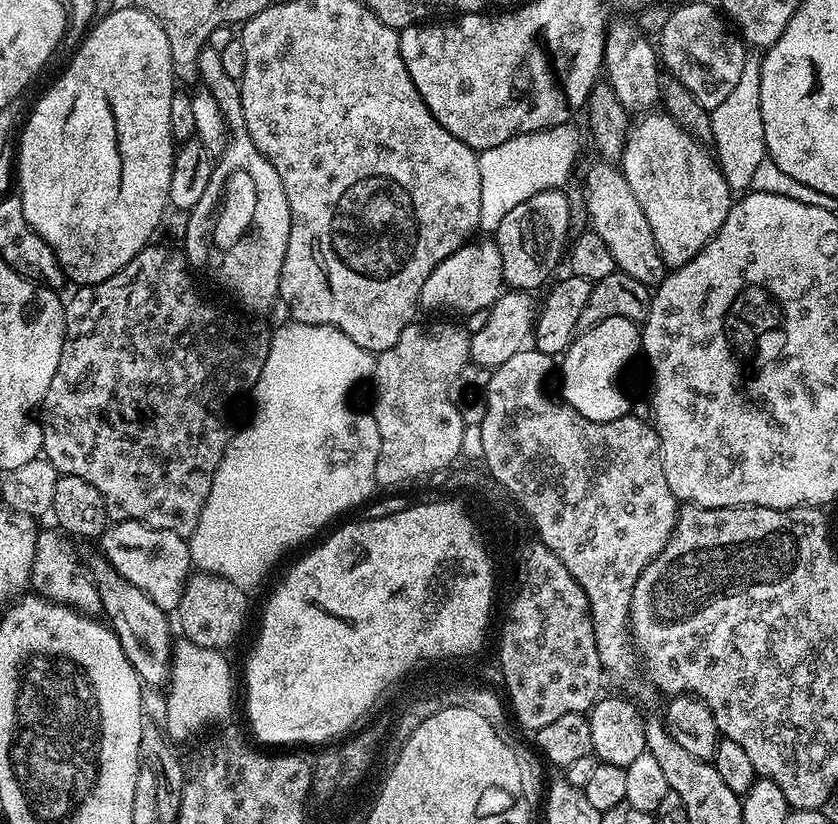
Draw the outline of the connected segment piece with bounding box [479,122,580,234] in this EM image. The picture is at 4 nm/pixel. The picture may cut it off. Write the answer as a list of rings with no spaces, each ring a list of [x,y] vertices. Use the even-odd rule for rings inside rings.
[[[569,122],[537,132],[527,132],[479,153],[482,178],[480,228],[488,231],[485,233],[495,233],[502,218],[506,218],[506,214],[510,214],[518,202],[526,202],[526,198],[542,190],[565,187],[564,183],[576,164],[576,154],[580,150],[580,132],[574,125]]]

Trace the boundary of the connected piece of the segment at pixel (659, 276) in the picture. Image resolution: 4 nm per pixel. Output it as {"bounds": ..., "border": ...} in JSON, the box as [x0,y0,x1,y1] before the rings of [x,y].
{"bounds":[582,160,667,286],"border":[[[596,160],[596,163],[589,166],[584,176],[582,191],[589,225],[609,247],[617,269],[630,274],[643,284],[649,286],[659,284],[664,279],[667,268],[654,234],[651,233],[650,222],[647,221],[634,190],[626,182],[623,171],[609,161]]]}

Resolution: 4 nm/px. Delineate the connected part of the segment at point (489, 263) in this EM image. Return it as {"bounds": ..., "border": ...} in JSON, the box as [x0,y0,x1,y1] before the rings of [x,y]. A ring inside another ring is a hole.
{"bounds":[419,238,505,314],"border":[[[476,238],[467,244],[463,244],[458,250],[454,250],[454,254],[450,254],[450,258],[446,258],[442,262],[438,262],[438,266],[434,266],[430,278],[426,278],[426,282],[422,282],[419,307],[423,311],[425,308],[426,311],[432,312],[428,314],[436,314],[439,313],[436,312],[439,308],[449,308],[452,312],[467,314],[483,308],[491,309],[505,287],[505,283],[502,274],[502,254],[498,250],[496,241],[492,238],[484,239],[488,240]]]}

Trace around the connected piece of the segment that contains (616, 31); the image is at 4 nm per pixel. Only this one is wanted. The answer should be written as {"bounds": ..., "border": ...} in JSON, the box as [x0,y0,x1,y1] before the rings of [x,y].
{"bounds":[604,19,662,114],"border":[[[613,19],[604,33],[604,66],[608,72],[606,83],[618,94],[618,102],[629,114],[644,114],[655,109],[661,103],[659,78],[662,73],[662,61],[649,39],[630,19]]]}

